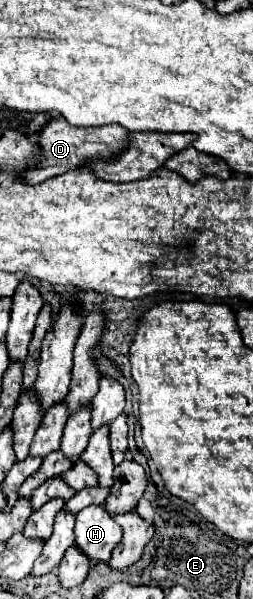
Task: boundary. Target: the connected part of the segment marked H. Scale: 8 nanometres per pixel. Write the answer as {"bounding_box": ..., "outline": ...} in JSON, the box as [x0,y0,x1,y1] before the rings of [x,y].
{"bounding_box":[75,506,123,562],"outline":[[[103,506],[83,508],[75,520],[75,546],[91,562],[107,562],[123,534],[119,524],[115,524]]]}

